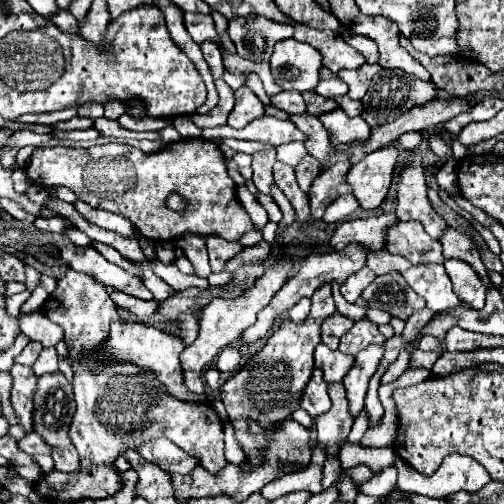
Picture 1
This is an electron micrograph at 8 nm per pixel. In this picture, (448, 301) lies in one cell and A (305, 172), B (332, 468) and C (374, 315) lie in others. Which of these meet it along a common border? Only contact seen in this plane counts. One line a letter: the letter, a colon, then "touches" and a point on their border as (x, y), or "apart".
A: apart
B: apart
C: apart

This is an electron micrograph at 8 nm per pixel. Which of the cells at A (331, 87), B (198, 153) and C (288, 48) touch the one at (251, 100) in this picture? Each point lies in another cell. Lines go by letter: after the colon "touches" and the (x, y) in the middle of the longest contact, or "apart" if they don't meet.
A: apart
B: apart
C: apart

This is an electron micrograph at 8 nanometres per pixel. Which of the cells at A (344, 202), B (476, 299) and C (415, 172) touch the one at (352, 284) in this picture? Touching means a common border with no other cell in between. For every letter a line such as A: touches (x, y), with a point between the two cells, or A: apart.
A: apart
B: apart
C: apart

